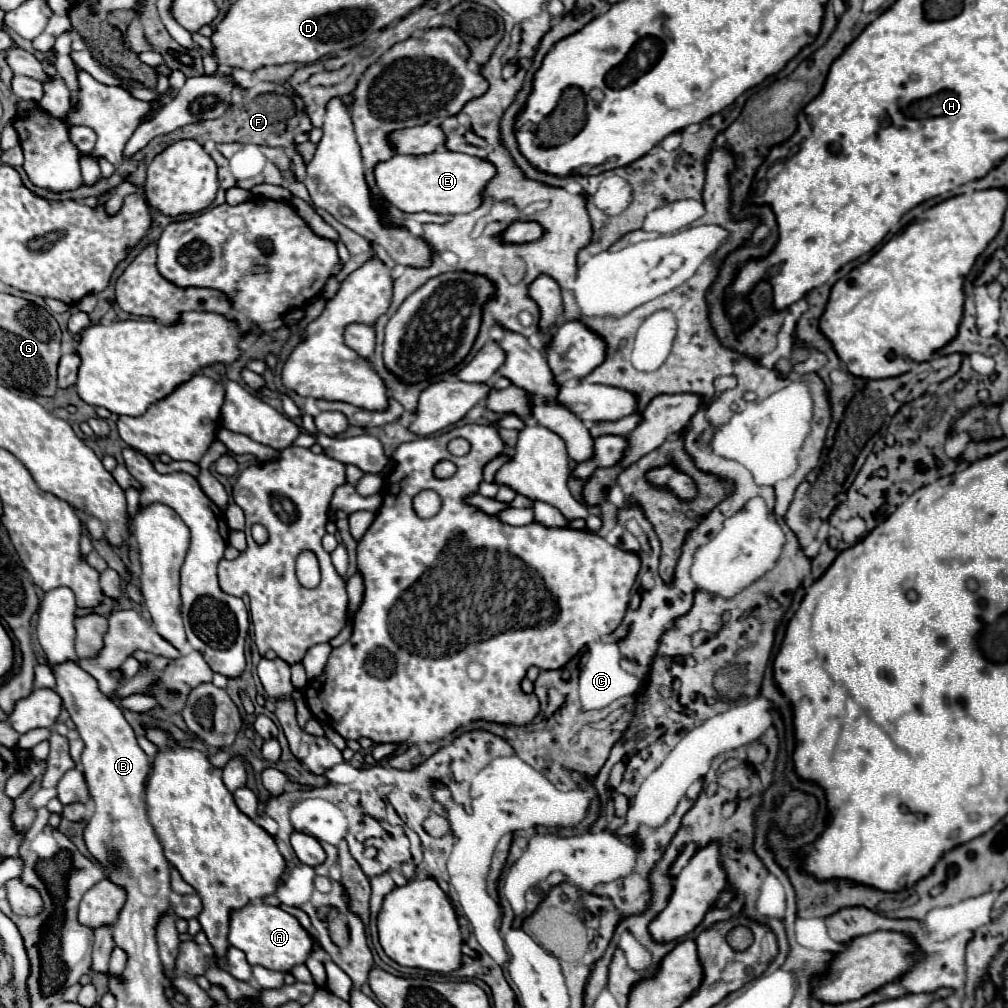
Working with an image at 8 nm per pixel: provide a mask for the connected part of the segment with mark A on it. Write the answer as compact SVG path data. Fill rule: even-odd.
M249 902L241 910L231 912L229 942L247 954L251 966L259 964L279 972L289 972L297 964L303 964L313 954L315 944L311 932L305 930L295 916L287 914L281 906L269 906L263 902Z

